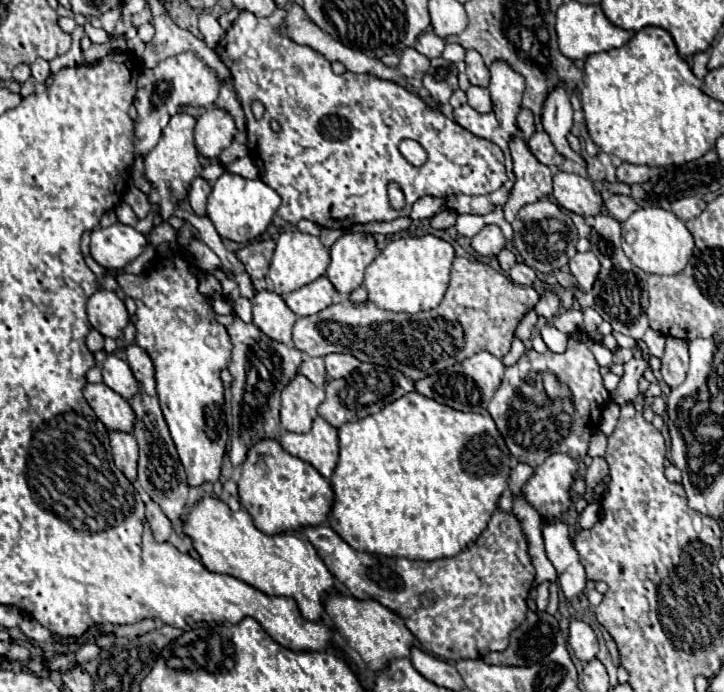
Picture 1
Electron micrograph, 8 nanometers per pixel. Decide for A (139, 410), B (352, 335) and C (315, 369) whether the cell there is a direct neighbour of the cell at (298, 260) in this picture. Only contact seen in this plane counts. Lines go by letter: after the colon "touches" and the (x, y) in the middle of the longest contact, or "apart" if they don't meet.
A: apart
B: apart
C: apart

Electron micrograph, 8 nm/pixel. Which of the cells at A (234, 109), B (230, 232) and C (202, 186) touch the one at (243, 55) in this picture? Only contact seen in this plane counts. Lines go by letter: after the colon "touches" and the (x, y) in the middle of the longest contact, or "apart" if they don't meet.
A: touches (239, 102)
B: touches (275, 192)
C: apart

